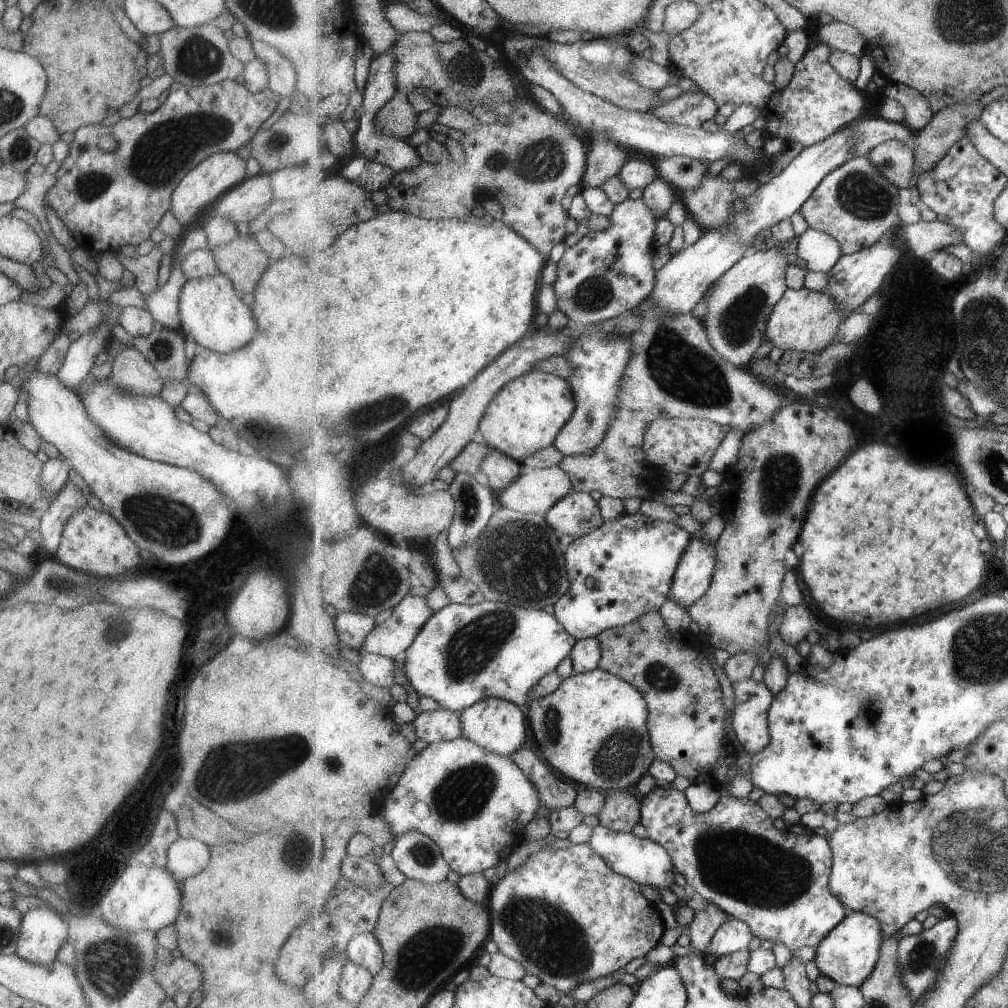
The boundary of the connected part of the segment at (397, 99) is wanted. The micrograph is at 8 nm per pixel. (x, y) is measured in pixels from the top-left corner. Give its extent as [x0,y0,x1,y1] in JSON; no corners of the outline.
[376,90,418,139]

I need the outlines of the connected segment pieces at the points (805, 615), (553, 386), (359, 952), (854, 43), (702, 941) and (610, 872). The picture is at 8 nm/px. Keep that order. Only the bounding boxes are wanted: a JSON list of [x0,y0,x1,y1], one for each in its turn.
[[779,602,813,646],[480,370,577,462],[347,931,386,976],[818,21,866,56],[689,901,730,952],[487,842,665,994]]

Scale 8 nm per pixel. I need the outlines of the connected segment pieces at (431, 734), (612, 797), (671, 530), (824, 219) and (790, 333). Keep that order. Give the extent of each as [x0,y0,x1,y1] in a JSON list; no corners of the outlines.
[[414,707,462,745],[599,790,642,833],[554,512,692,640],[800,155,899,255],[766,287,853,352]]

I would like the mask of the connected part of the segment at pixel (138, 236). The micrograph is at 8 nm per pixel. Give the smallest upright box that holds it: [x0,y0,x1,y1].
[46,80,279,254]

